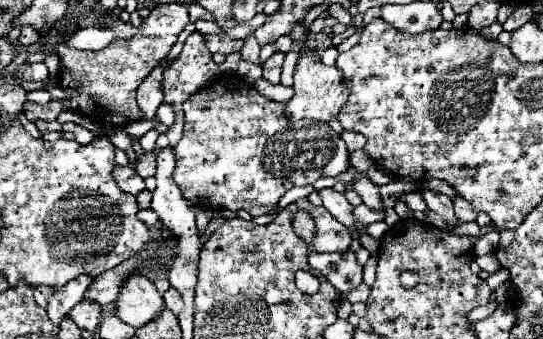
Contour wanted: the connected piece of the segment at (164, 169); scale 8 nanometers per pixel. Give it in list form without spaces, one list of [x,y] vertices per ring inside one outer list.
[[[171,146],[161,150],[157,156],[157,188],[153,192],[153,210],[159,220],[177,232],[179,238],[191,238],[197,234],[195,228],[195,206],[181,196],[181,190],[173,184],[171,174],[175,168],[175,158]]]

